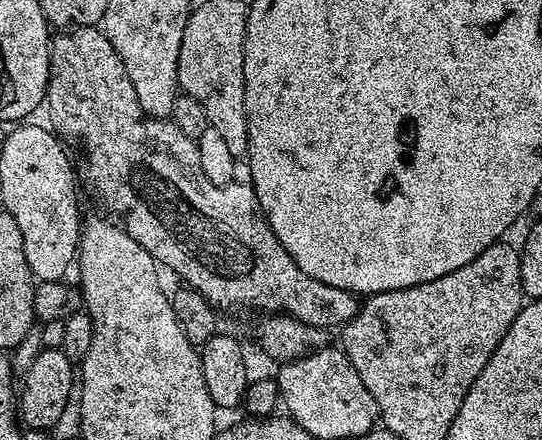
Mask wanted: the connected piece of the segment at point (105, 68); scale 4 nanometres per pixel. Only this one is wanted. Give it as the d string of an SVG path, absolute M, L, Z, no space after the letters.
M78 27L73 31L59 33L62 34L59 37L57 34L50 43L50 82L46 88L44 102L45 108L50 108L49 128L59 138L65 139L67 142L69 142L68 140L79 141L82 144L82 153L86 156L86 177L90 180L95 195L115 213L113 216L117 218L126 233L132 235L132 239L136 239L136 243L140 243L140 247L144 247L144 251L148 251L148 255L152 255L159 266L167 265L176 276L183 277L186 280L183 282L189 288L198 290L198 293L204 295L204 299L208 299L218 311L223 311L222 309L263 309L263 314L286 314L295 317L300 323L310 324L312 327L327 331L337 330L358 314L360 301L355 294L344 291L340 287L328 287L328 283L320 283L320 279L312 279L312 275L308 275L304 271L300 271L300 267L296 267L292 255L288 255L288 251L284 251L280 239L276 239L272 227L266 222L266 216L262 214L262 208L254 194L253 185L249 183L243 183L243 185L241 183L232 185L212 183L212 179L208 179L208 175L204 175L204 167L200 167L198 142L188 139L188 135L184 135L184 131L180 131L180 127L176 127L173 120L149 117L146 114L144 107L140 107L140 99L136 99L136 90L132 87L132 79L128 79L128 71L124 71L124 63L120 59L120 55L116 55L116 47L112 47L112 43L108 43L101 28Z

